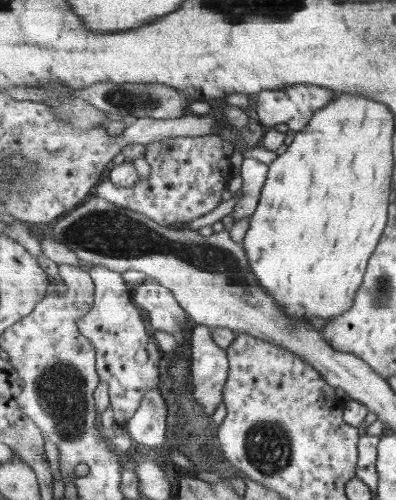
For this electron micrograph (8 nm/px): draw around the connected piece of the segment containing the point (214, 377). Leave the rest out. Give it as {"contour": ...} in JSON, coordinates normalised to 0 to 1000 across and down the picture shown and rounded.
{"contour":[[[492,650],[482,668],[482,716],[485,716],[485,768],[482,788],[497,806],[513,816],[523,832],[543,828],[553,808],[566,804],[566,776],[576,764],[581,720],[571,698],[558,696],[540,678],[535,654]]]}

